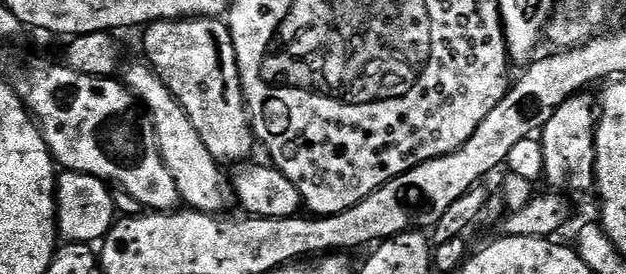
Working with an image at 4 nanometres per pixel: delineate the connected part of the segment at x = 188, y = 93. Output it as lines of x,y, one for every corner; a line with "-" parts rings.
190,17
187,19
160,19
158,23
148,24
144,28
145,36
141,43
145,46
144,58
154,73
161,78
163,85
171,89
171,93
183,105
187,117
191,117
191,125
195,125
199,137
203,137
203,145
222,165
241,165
250,158
255,147
253,121
249,118
249,106
245,103
243,85
239,77
239,65
235,57
235,45
231,41
228,22
221,17

